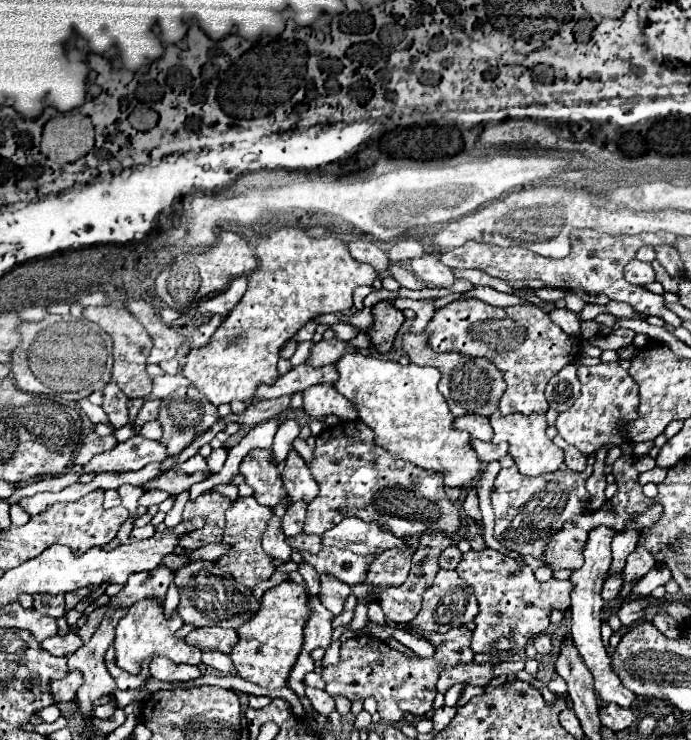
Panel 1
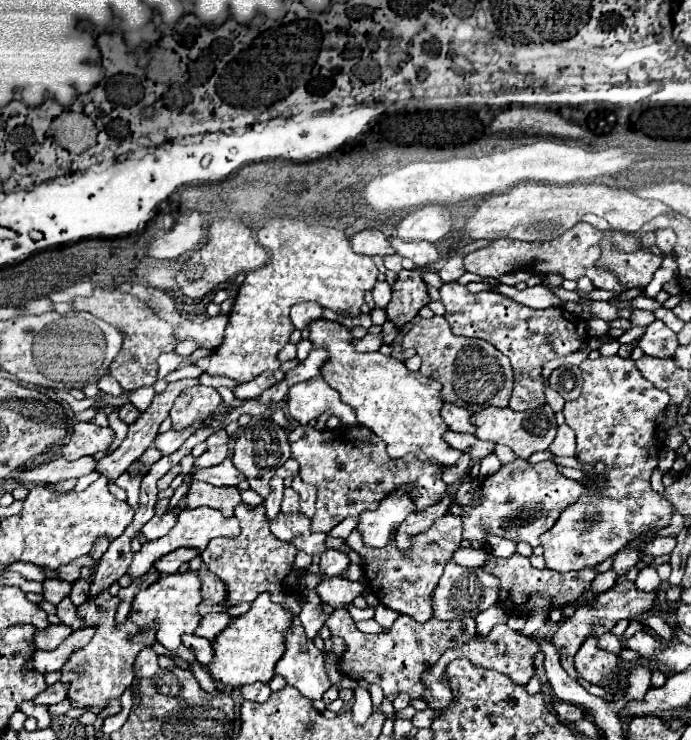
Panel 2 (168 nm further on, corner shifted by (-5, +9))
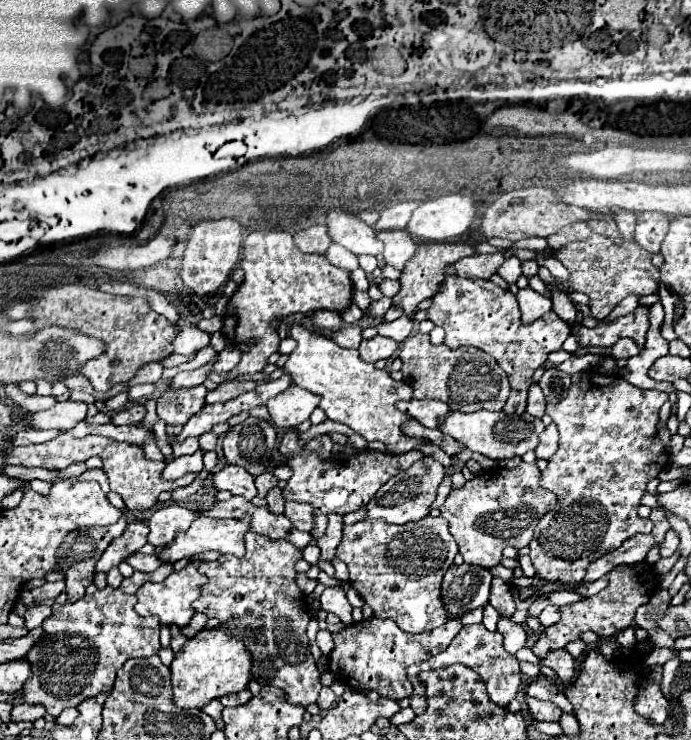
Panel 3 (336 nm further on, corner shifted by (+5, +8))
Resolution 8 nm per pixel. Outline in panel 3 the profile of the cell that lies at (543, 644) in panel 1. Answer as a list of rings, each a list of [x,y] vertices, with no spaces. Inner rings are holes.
[[[482,623],[466,625],[458,631],[458,635],[452,639],[452,643],[446,651],[438,653],[436,657],[430,657],[428,661],[424,661],[420,665],[412,665],[408,669],[408,679],[414,687],[414,691],[410,695],[410,707],[414,709],[416,715],[426,711],[426,687],[418,681],[418,673],[420,671],[430,671],[430,669],[436,669],[436,667],[446,667],[446,665],[452,665],[452,663],[464,663],[464,665],[472,667],[482,677],[482,681],[486,681],[486,689],[490,693],[490,699],[498,705],[508,705],[518,693],[520,681],[522,681],[522,671],[518,667],[518,659],[504,649],[502,633],[498,633],[498,631],[492,633]]]

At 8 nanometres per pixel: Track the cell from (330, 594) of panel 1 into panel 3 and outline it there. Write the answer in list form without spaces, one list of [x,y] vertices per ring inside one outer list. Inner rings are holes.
[[[332,513],[332,515],[328,517],[328,527],[326,527],[324,537],[320,537],[320,539],[316,541],[318,547],[320,547],[320,559],[322,559],[322,561],[330,561],[330,563],[332,563],[340,539],[342,539],[342,515]]]

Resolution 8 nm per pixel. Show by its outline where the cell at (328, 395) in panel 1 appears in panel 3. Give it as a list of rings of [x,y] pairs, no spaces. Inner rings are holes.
[[[290,385],[286,391],[270,399],[266,407],[276,427],[290,429],[306,421],[310,413],[318,407],[318,403],[320,403],[320,397],[316,393],[310,393],[308,389],[302,389],[298,385]]]

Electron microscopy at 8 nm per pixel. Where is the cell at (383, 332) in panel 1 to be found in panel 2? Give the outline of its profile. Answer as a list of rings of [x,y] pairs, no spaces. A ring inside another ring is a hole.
[[[426,268],[416,270],[402,270],[398,274],[396,284],[392,286],[392,300],[386,308],[388,320],[394,322],[398,328],[414,320],[426,304],[430,304],[426,282],[422,280],[422,272]]]

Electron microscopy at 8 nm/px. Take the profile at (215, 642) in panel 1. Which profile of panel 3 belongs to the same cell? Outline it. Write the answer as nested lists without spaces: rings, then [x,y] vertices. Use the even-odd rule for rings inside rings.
[[[194,613],[192,621],[190,621],[186,627],[182,627],[182,633],[190,639],[190,637],[194,637],[198,631],[202,631],[206,623],[208,623],[208,617],[206,617],[204,613]]]

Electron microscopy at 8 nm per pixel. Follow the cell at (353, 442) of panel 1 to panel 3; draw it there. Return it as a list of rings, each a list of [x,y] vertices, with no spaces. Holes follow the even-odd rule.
[[[288,429],[282,435],[278,451],[288,457],[288,467],[294,471],[284,487],[284,499],[286,501],[288,499],[308,501],[314,507],[314,529],[312,529],[314,539],[320,539],[322,533],[326,531],[330,513],[346,515],[346,513],[362,509],[390,477],[400,473],[402,467],[410,467],[416,457],[418,459],[422,457],[422,453],[418,453],[418,451],[408,451],[404,455],[390,457],[390,455],[374,451],[374,449],[362,449],[362,451],[356,451],[356,455],[352,455],[350,459],[336,457],[336,459],[326,461],[326,459],[318,457],[318,453],[310,453],[304,449],[296,429]]]

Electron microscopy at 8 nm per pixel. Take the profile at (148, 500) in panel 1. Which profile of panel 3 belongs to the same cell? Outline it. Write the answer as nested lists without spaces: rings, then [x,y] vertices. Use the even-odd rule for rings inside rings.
[[[202,449],[200,453],[194,453],[194,455],[184,455],[184,457],[178,457],[170,463],[166,463],[164,471],[162,471],[162,479],[164,481],[174,481],[174,479],[180,479],[188,473],[200,473],[202,471]]]

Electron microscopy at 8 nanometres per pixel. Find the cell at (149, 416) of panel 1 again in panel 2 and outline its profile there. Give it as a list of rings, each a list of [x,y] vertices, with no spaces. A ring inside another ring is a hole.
[[[186,378],[186,380],[178,380],[178,382],[172,382],[172,384],[168,384],[166,386],[166,390],[162,392],[162,394],[158,394],[158,396],[154,396],[154,400],[152,400],[152,404],[146,408],[146,412],[142,412],[142,416],[130,426],[130,430],[128,430],[128,436],[124,438],[124,442],[110,454],[110,456],[104,456],[102,460],[98,460],[96,462],[96,472],[100,472],[102,476],[106,476],[110,482],[112,480],[116,480],[120,474],[124,474],[126,472],[126,468],[134,462],[134,460],[138,460],[142,454],[144,454],[144,450],[154,442],[154,438],[156,438],[156,434],[158,434],[158,426],[168,418],[168,412],[170,412],[170,408],[172,408],[172,404],[174,404],[174,400],[184,392],[184,390],[188,390],[188,388],[192,388],[192,386],[196,386],[198,384],[198,378]]]

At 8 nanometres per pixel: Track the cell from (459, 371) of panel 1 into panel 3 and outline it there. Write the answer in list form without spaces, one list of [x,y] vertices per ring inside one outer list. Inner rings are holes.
[[[416,333],[400,343],[398,357],[402,359],[404,381],[414,387],[416,399],[440,399],[450,411],[472,413],[480,409],[500,411],[508,399],[510,385],[504,369],[494,357],[476,347],[448,349],[444,343],[432,345],[430,335]]]

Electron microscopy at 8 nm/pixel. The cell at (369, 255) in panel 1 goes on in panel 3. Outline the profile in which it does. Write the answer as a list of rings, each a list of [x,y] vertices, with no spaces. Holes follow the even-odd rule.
[[[328,211],[326,227],[334,243],[346,247],[356,255],[382,253],[382,241],[378,241],[374,229],[346,211]]]

